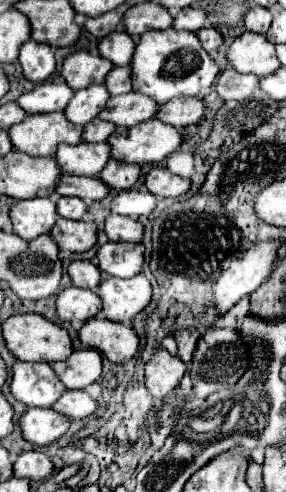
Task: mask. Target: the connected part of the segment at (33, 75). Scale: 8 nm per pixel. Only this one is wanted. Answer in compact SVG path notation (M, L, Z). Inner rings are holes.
M27 40L21 46L19 62L23 66L23 74L33 84L45 82L55 72L55 58L49 44Z

